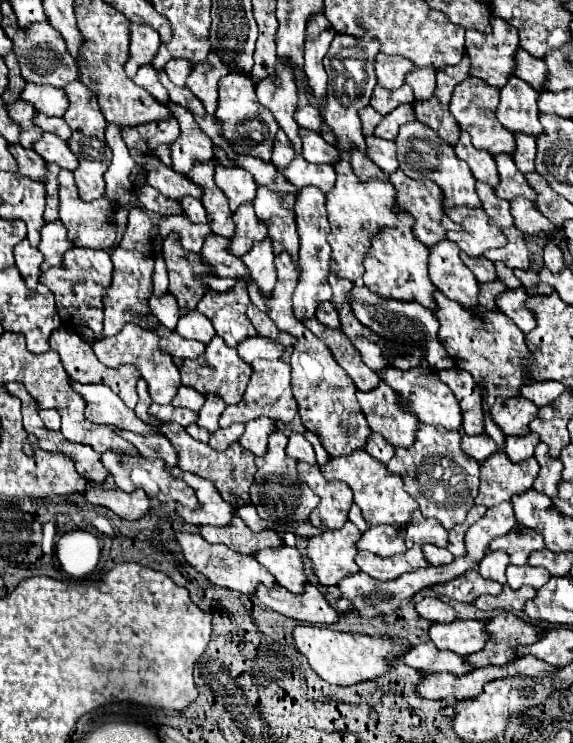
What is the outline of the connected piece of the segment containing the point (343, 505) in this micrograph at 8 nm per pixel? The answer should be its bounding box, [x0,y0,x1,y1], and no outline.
[298,463,352,529]

